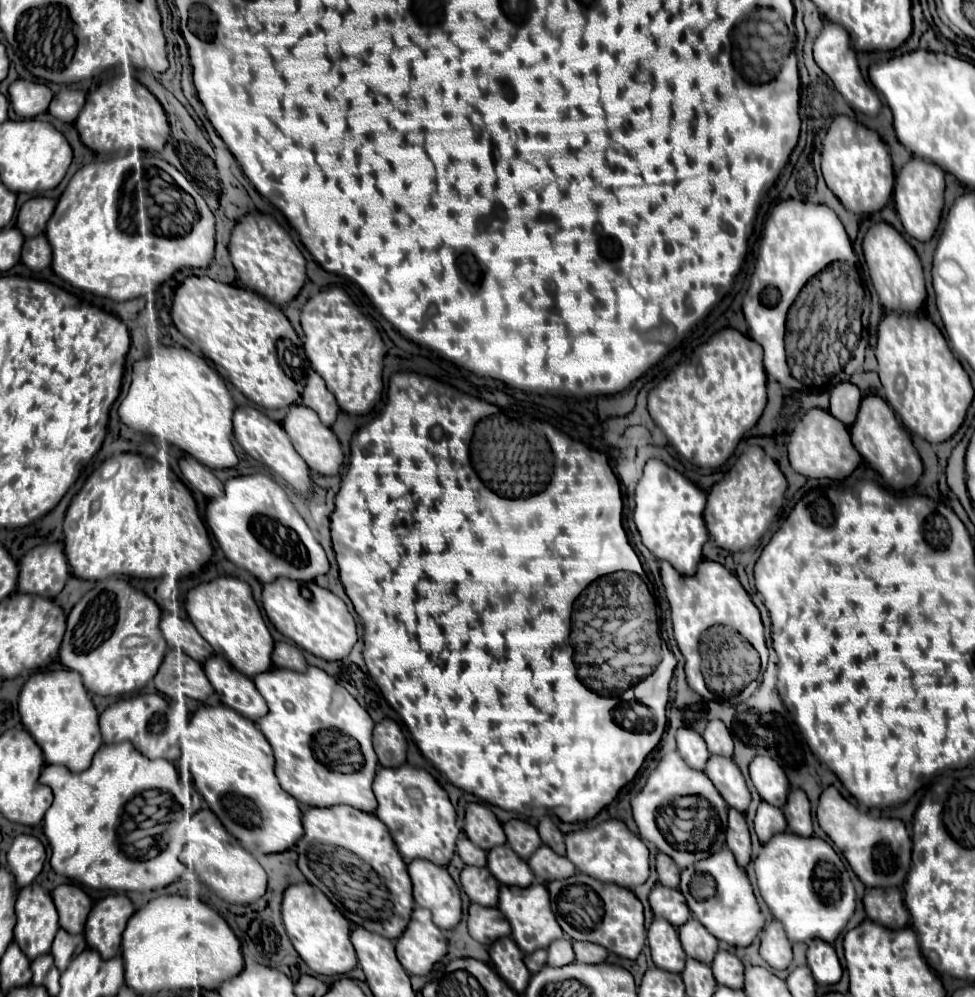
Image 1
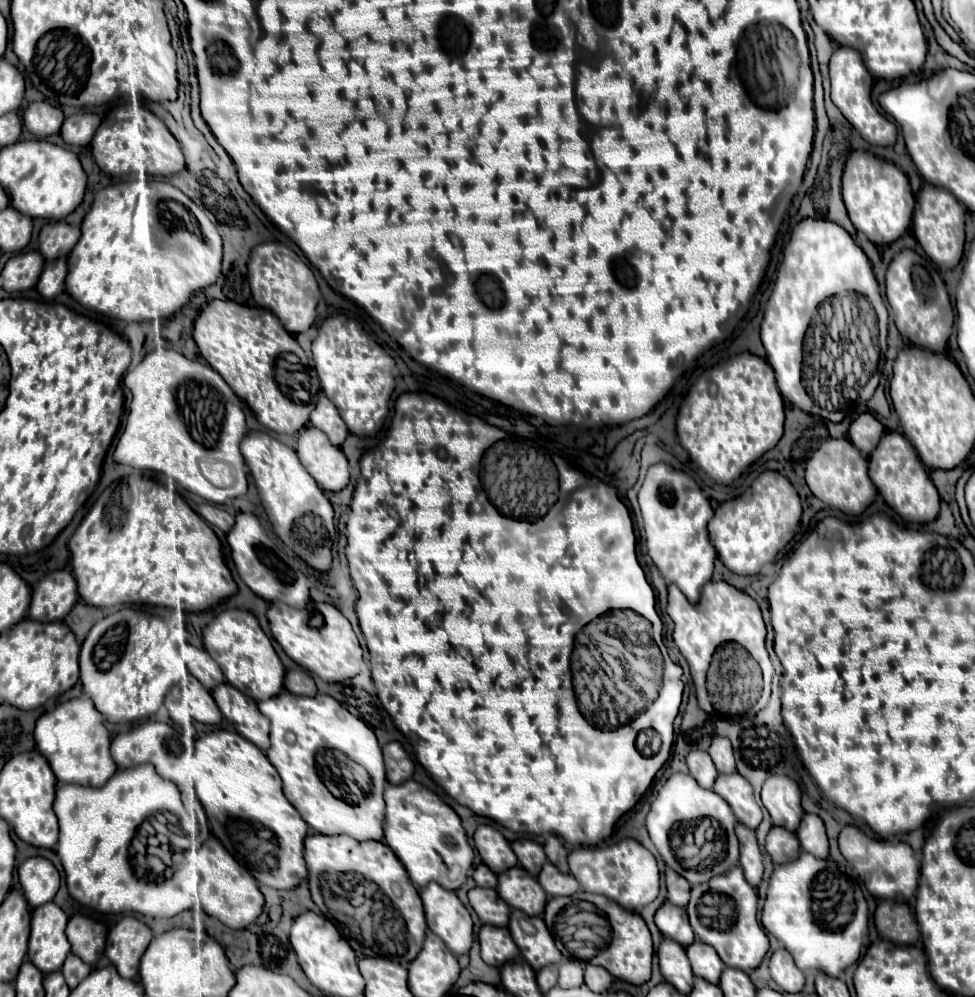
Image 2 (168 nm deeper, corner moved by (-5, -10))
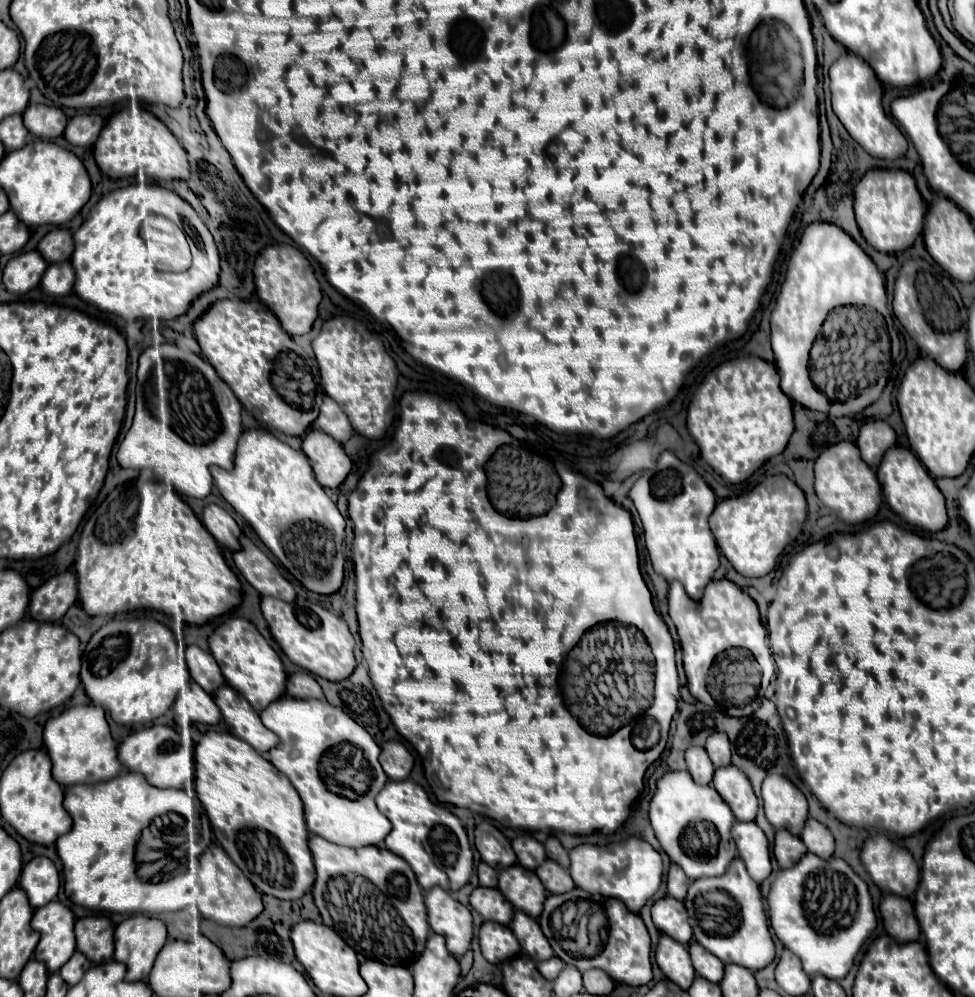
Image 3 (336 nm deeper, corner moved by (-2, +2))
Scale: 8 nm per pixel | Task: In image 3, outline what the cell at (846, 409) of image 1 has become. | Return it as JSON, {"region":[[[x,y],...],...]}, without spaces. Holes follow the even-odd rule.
{"region":[[[870,420],[868,424],[862,424],[856,446],[862,454],[862,460],[868,462],[868,466],[878,468],[884,454],[892,446],[896,446],[896,442],[898,442],[898,438],[890,424],[882,422],[882,420]]]}

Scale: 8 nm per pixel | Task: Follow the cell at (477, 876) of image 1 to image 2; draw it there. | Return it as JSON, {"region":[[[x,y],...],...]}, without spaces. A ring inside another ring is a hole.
{"region":[[[475,886],[469,890],[469,904],[477,912],[483,924],[493,924],[493,926],[507,926],[509,922],[509,906],[499,898],[497,890],[493,888],[481,888]]]}

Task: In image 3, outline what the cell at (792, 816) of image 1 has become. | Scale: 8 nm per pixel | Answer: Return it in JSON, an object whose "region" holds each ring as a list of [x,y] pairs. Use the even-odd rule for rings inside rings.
{"region":[[[808,818],[800,838],[806,844],[808,852],[816,854],[818,858],[832,858],[832,854],[834,854],[834,838],[832,838],[830,830],[824,824],[820,824],[818,820]]]}

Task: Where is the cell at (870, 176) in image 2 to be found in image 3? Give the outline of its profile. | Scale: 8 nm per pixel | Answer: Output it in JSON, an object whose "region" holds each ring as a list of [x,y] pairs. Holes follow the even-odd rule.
{"region":[[[870,170],[856,184],[854,212],[856,212],[858,226],[860,226],[866,242],[872,248],[876,248],[878,252],[884,252],[884,254],[898,254],[898,252],[904,252],[910,246],[914,246],[914,240],[918,236],[922,236],[922,226],[924,226],[924,216],[926,216],[926,204],[924,204],[922,196],[920,196],[920,192],[916,188],[914,178],[908,172],[904,172],[904,170]]]}

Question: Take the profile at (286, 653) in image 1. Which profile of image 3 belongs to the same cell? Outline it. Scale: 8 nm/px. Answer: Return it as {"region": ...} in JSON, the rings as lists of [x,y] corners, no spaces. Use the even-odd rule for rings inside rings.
{"region":[[[296,672],[288,678],[288,686],[286,686],[286,694],[292,698],[316,698],[316,700],[324,700],[322,688],[318,686],[316,678],[308,672]]]}

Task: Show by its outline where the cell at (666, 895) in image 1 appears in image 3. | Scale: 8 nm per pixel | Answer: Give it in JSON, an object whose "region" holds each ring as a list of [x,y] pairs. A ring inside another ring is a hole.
{"region":[[[666,896],[652,906],[652,920],[662,934],[668,934],[680,944],[688,944],[692,940],[692,928],[688,924],[686,908],[680,900]]]}

